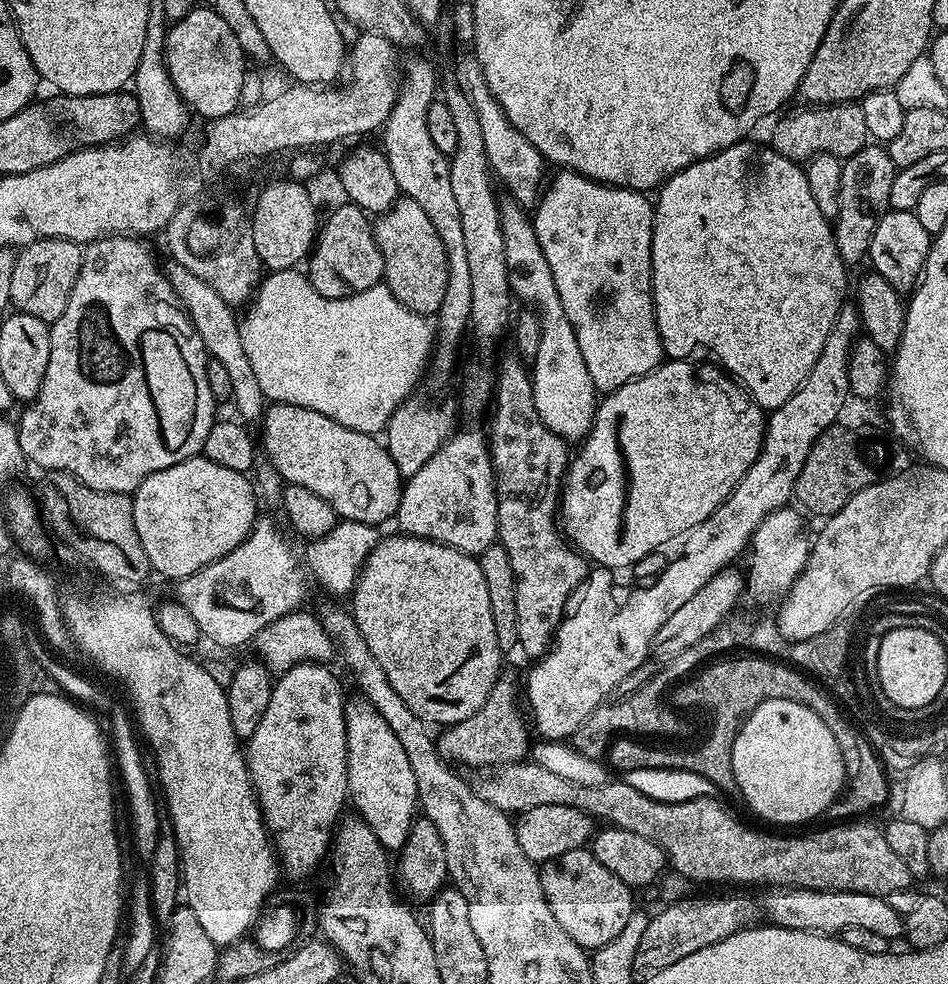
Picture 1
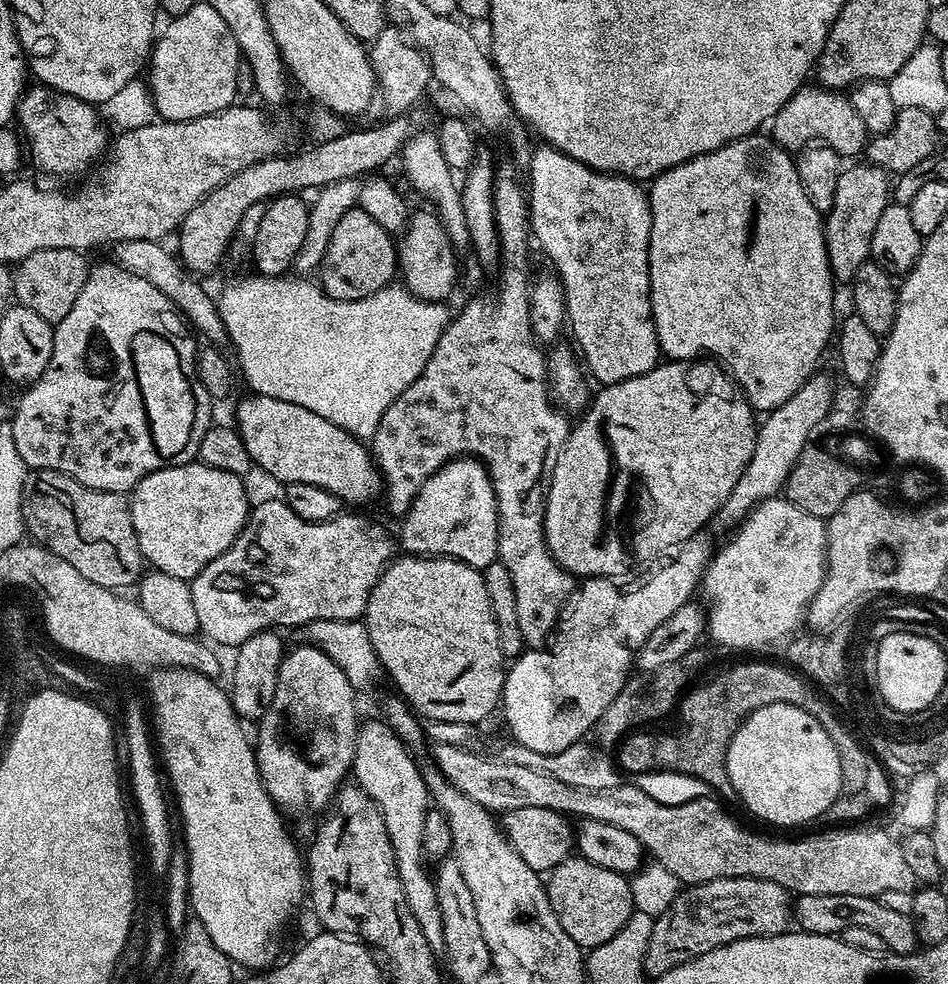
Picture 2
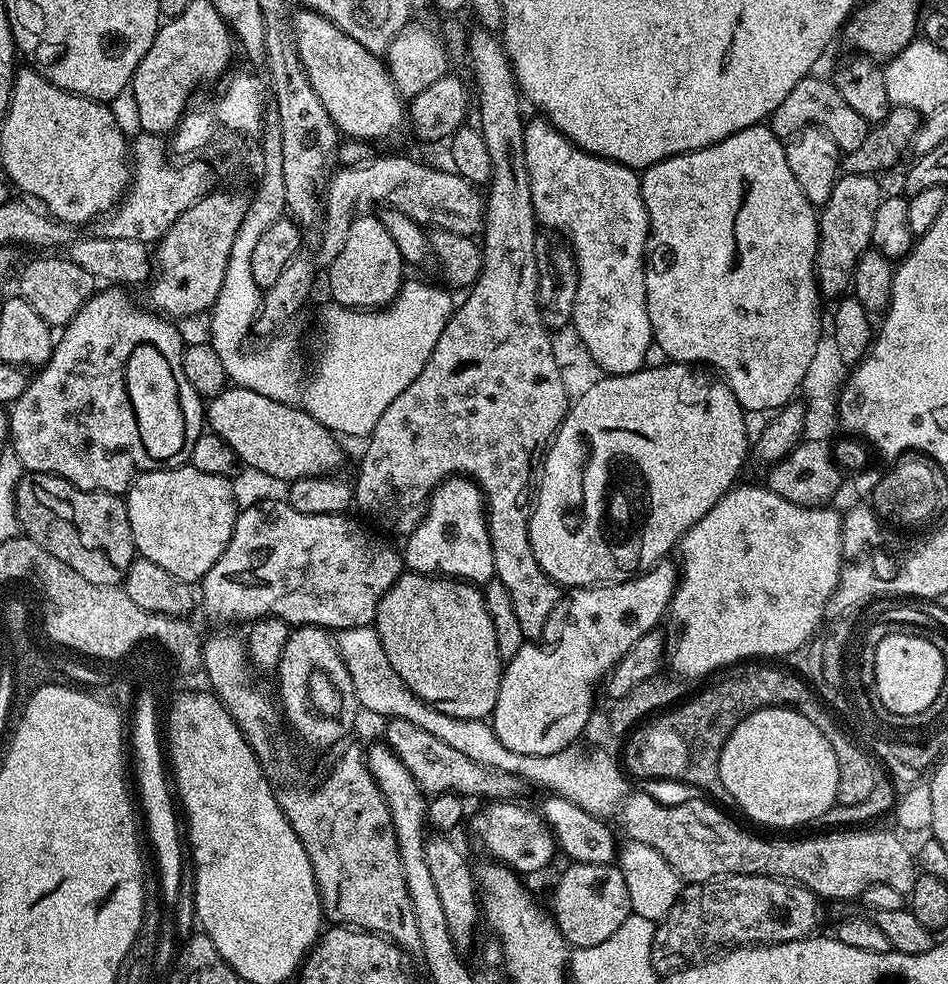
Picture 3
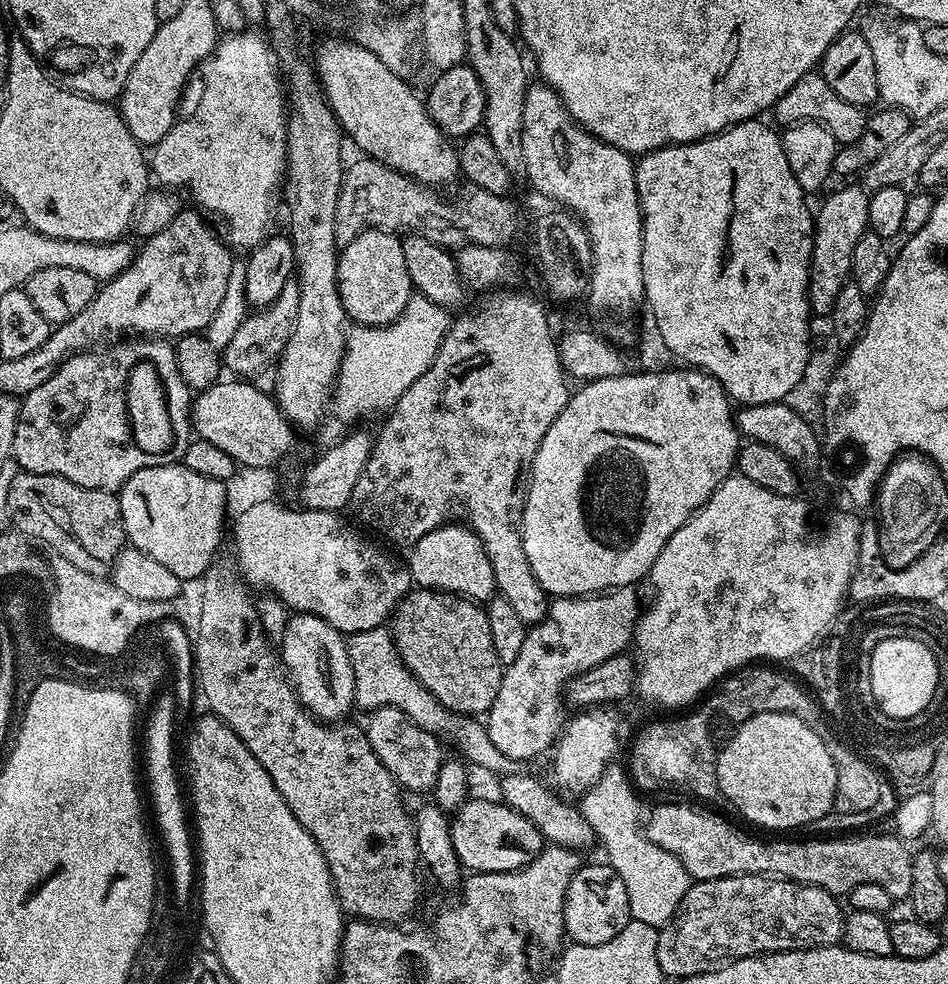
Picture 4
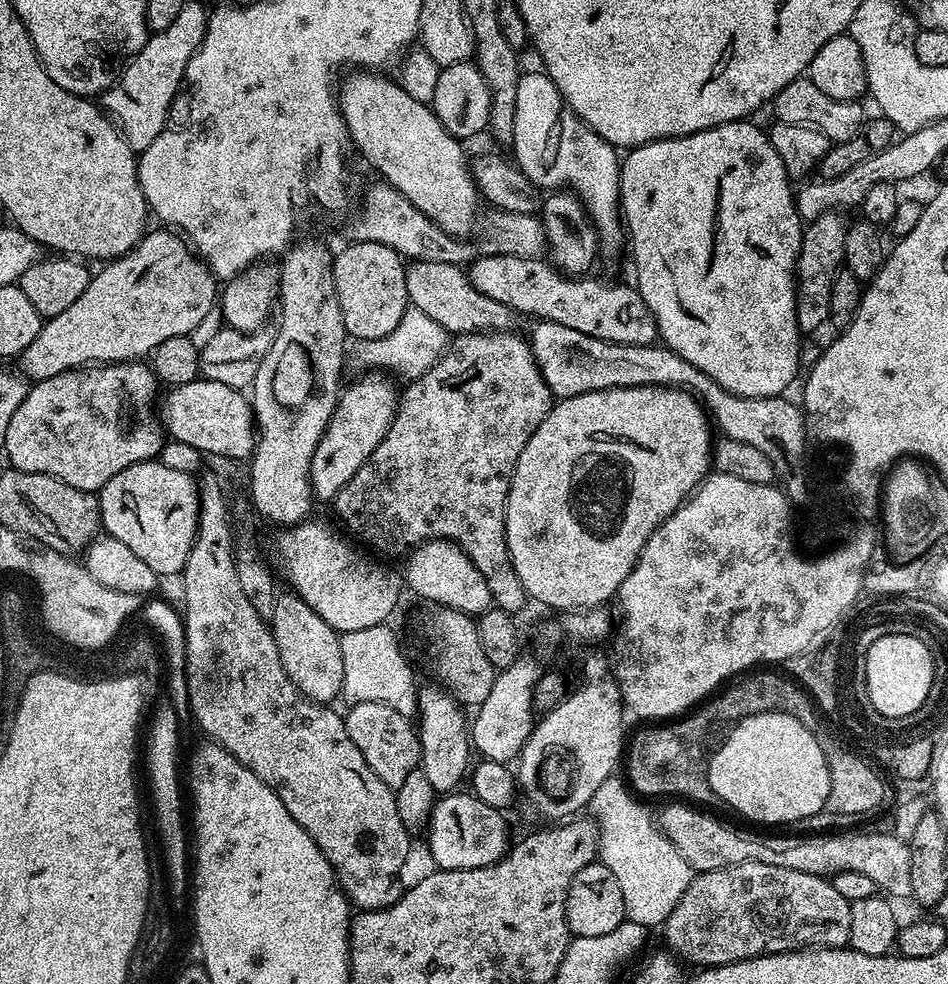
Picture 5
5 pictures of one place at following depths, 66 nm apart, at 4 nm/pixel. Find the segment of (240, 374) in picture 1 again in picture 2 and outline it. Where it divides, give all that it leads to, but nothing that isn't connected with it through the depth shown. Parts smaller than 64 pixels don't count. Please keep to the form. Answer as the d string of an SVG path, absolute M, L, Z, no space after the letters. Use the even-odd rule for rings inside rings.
M123 240L117 244L111 245L111 259L120 267L125 268L128 272L138 274L138 278L146 278L154 286L158 286L158 290L162 290L162 294L166 294L166 298L175 306L177 312L184 317L185 321L197 333L201 332L205 336L205 341L220 342L225 339L226 333L224 323L220 317L220 309L217 301L199 284L197 277L189 272L175 255L172 256L164 249L165 245L158 240Z

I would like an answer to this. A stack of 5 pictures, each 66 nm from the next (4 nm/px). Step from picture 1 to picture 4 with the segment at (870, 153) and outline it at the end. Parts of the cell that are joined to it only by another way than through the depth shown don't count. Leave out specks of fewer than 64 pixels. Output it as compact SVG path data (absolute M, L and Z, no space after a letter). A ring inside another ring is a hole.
M848 182L845 188L832 192L817 207L814 212L814 223L812 226L812 261L808 267L808 311L812 316L831 316L834 310L834 301L838 299L838 293L842 286L849 283L852 274L852 263L854 262L854 246L862 238L862 234L869 231L868 226L868 198L869 193L859 183Z

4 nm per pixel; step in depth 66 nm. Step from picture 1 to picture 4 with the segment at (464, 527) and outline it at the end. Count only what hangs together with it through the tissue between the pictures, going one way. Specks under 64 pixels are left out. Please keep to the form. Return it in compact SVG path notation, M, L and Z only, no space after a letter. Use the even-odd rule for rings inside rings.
M445 522L440 527L430 530L418 542L411 545L412 552L406 557L408 573L412 576L413 585L430 588L434 592L453 592L455 596L462 596L465 600L487 602L497 595L494 566L490 566L490 558L486 554L484 544L478 534L472 531L464 522Z

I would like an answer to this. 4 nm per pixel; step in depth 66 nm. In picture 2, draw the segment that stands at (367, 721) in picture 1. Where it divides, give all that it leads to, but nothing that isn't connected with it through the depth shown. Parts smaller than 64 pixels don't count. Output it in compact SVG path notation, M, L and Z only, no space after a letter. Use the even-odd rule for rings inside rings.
M361 723L356 733L356 749L350 772L355 783L366 790L366 794L376 803L382 814L390 846L394 846L394 862L398 878L402 882L402 894L406 894L406 906L410 906L410 914L414 914L414 919L418 921L418 927L422 929L430 950L440 954L444 950L442 910L438 910L433 873L424 869L426 857L422 842L422 822L426 822L426 814L430 811L430 797L424 782L424 773L418 764L416 768L412 756L410 749L389 730L387 724Z

